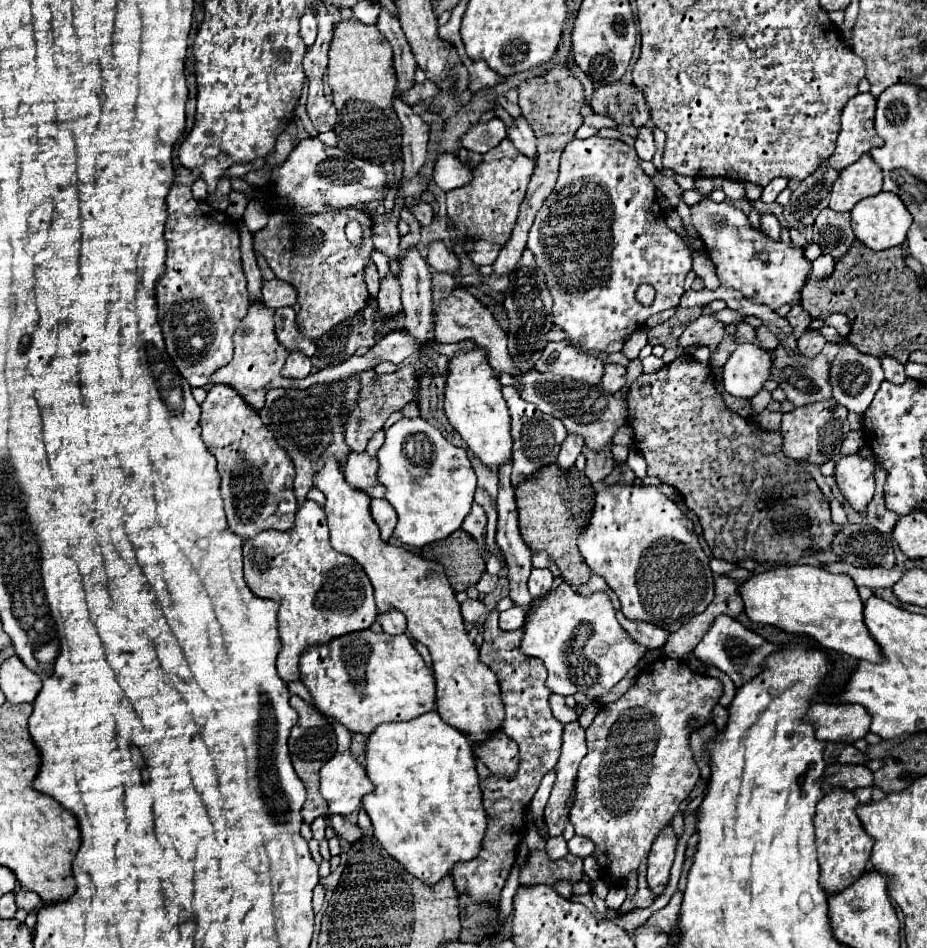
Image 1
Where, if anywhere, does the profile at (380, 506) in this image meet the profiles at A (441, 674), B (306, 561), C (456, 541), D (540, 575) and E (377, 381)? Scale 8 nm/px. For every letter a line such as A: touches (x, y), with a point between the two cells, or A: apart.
A: touches (375, 522)
B: apart
C: apart
D: apart
E: apart

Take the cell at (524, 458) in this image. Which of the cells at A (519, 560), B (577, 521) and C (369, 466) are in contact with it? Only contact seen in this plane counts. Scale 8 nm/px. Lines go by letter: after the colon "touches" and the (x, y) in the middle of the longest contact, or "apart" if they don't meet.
A: touches (511, 473)
B: touches (534, 473)
C: apart

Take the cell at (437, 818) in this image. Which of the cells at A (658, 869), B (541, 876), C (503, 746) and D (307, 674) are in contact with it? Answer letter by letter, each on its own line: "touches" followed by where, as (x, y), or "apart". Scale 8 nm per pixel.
A: apart
B: apart
C: touches (473, 750)
D: touches (401, 720)

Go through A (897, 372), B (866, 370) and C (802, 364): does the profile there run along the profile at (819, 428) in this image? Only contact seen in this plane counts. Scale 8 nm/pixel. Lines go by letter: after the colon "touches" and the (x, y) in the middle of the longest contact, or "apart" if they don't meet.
A: apart
B: touches (840, 404)
C: touches (814, 402)

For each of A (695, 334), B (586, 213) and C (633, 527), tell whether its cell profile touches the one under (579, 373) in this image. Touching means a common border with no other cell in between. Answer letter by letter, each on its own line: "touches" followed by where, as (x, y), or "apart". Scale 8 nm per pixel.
A: apart
B: touches (580, 348)
C: apart

